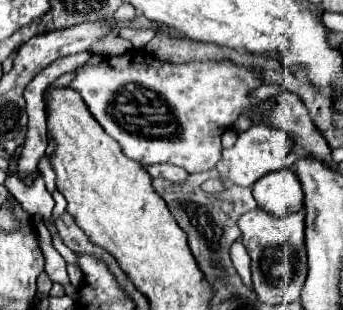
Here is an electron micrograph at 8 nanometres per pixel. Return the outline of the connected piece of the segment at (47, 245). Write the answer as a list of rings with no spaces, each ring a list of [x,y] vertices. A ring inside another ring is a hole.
[[[37,222],[37,234],[41,238],[41,250],[43,250],[43,256],[45,256],[45,272],[47,272],[47,276],[53,282],[59,282],[59,284],[63,284],[69,290],[71,288],[71,282],[69,282],[69,276],[67,276],[67,270],[65,270],[65,264],[67,262],[53,248],[51,234],[49,234],[45,222]]]

